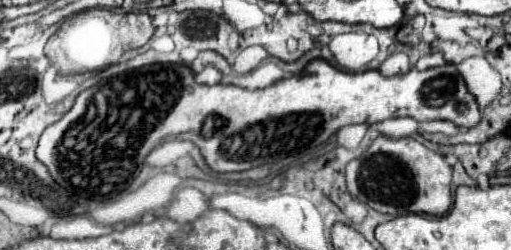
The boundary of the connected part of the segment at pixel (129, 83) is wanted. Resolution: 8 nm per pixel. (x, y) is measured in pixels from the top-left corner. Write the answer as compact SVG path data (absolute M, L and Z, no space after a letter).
M316 58L306 64L302 74L282 78L262 90L224 84L204 86L194 82L192 70L184 64L152 64L118 74L80 92L74 106L58 122L50 124L42 132L36 158L48 168L54 182L70 194L90 200L108 200L126 190L126 186L140 172L142 156L168 136L184 134L188 140L198 140L194 144L198 144L206 164L214 172L224 174L270 164L288 154L314 150L346 124L374 124L396 116L410 116L418 122L442 118L452 120L456 126L474 126L480 122L480 108L476 106L474 96L466 90L466 84L462 84L462 76L454 64L428 68L424 72L412 68L406 74L388 78L378 70L360 74L342 72L330 66L326 60Z

